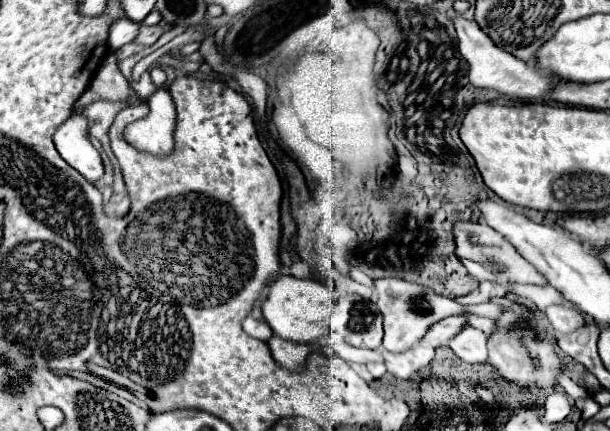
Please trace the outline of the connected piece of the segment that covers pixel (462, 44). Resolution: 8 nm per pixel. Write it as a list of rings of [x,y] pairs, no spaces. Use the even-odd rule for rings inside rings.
[[[453,19],[455,29],[457,29],[457,39],[459,39],[459,51],[463,59],[469,63],[469,81],[473,81],[475,87],[483,89],[493,89],[501,95],[507,95],[511,99],[549,99],[553,93],[555,83],[559,81],[557,75],[537,71],[533,65],[509,55],[507,51],[499,49],[493,45],[493,41],[479,29],[475,21],[467,19]]]

